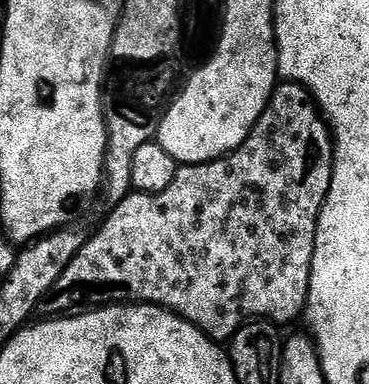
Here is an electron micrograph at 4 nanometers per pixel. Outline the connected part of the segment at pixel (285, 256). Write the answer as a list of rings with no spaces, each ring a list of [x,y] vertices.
[[[279,83],[274,87],[274,93],[266,104],[266,109],[260,115],[256,127],[248,135],[248,139],[235,153],[229,153],[208,163],[199,165],[182,165],[176,171],[176,179],[172,184],[159,193],[140,193],[131,191],[123,201],[109,210],[106,222],[95,233],[91,232],[86,238],[84,247],[80,247],[80,255],[64,267],[64,275],[56,279],[56,287],[52,287],[50,294],[40,306],[43,318],[49,319],[59,315],[69,314],[71,311],[81,310],[83,307],[101,307],[104,305],[125,305],[127,303],[141,303],[144,305],[161,305],[163,309],[182,317],[192,323],[200,331],[204,331],[219,343],[229,342],[230,338],[248,321],[265,319],[285,327],[289,321],[303,316],[308,291],[310,290],[310,276],[312,275],[312,255],[316,247],[316,227],[318,216],[326,202],[326,196],[332,183],[334,170],[334,138],[329,124],[322,116],[314,98],[310,96],[302,85],[293,83]]]

